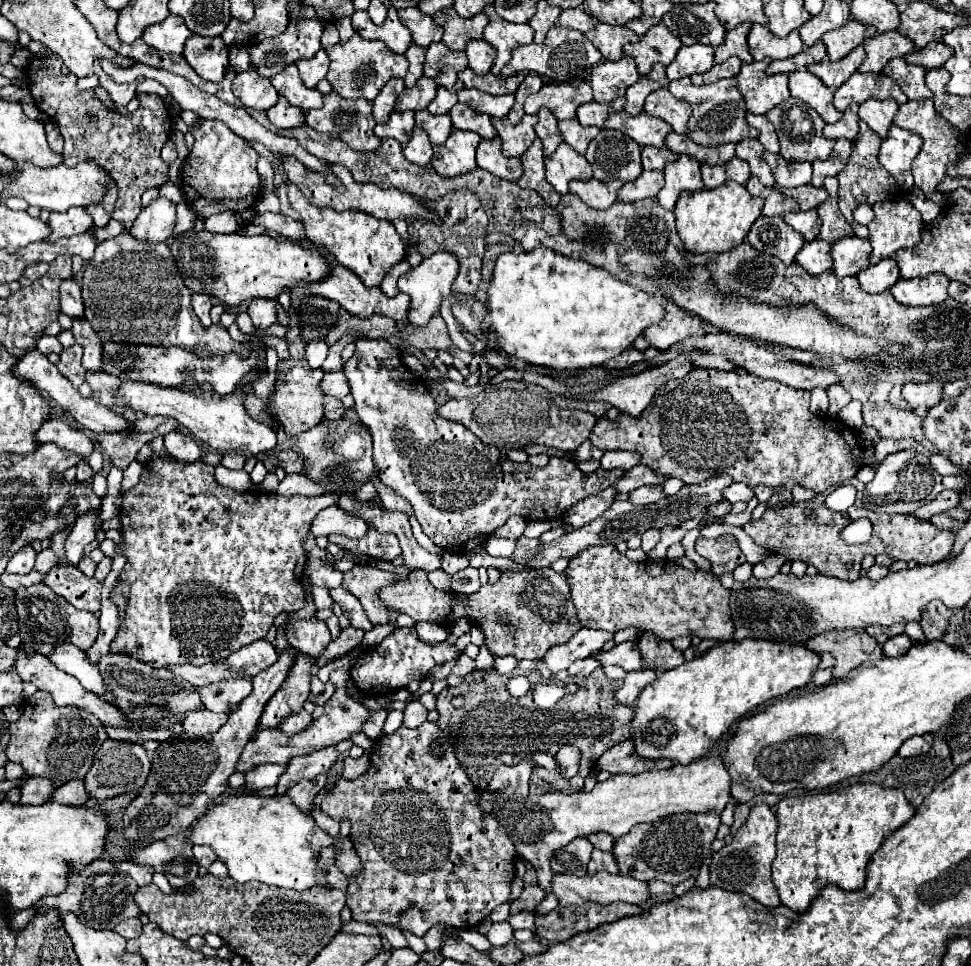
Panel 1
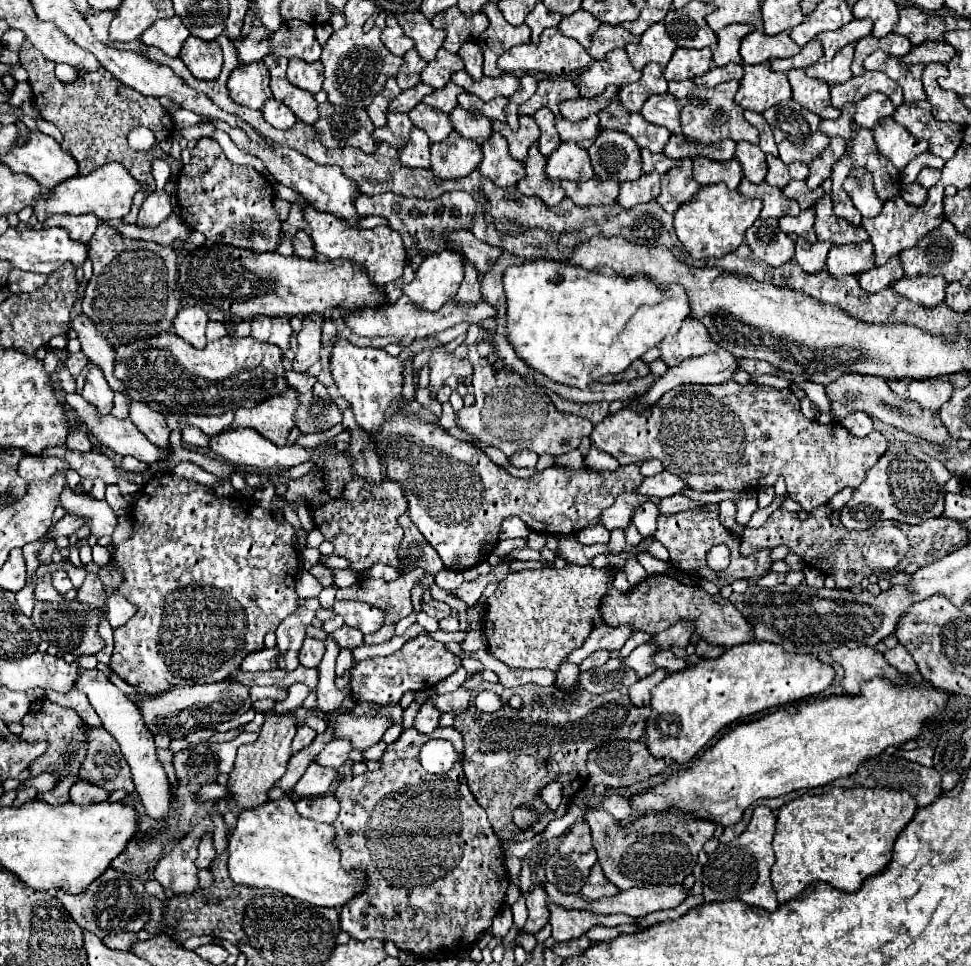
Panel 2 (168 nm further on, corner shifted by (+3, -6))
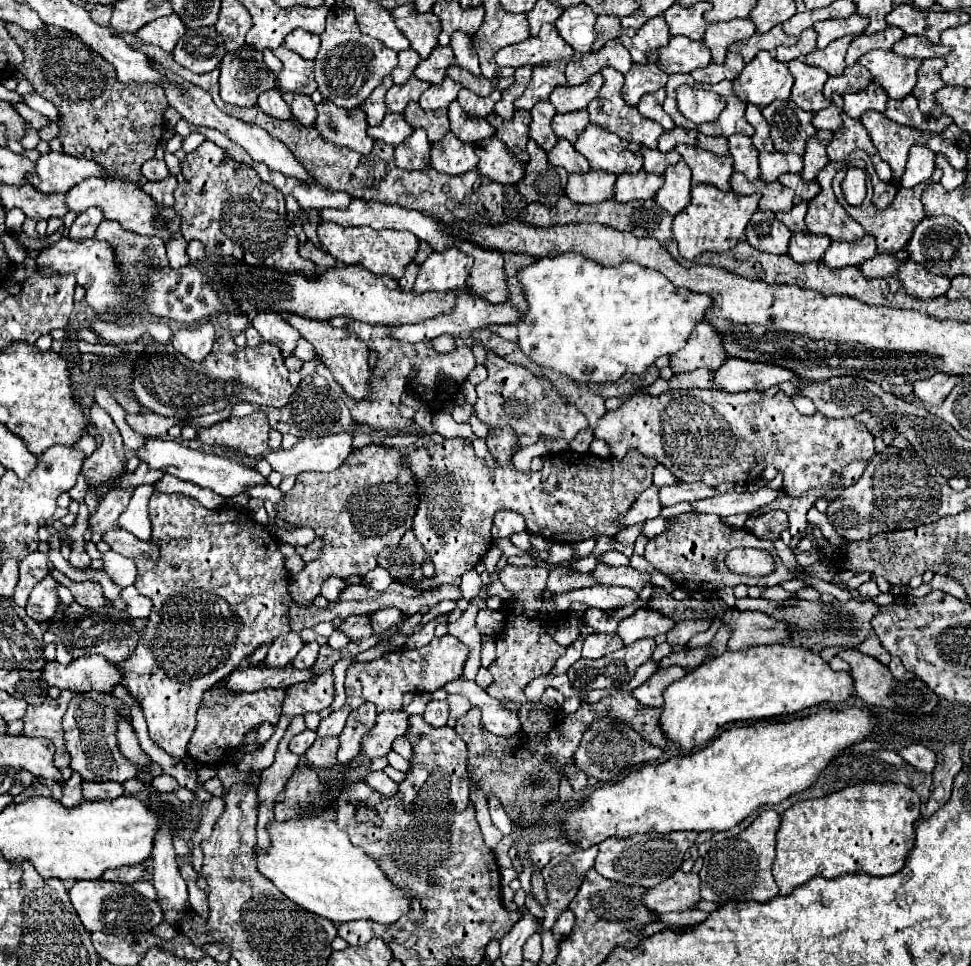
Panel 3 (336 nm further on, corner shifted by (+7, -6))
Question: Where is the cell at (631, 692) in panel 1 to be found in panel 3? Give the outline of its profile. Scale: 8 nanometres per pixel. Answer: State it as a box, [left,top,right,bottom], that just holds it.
[633,666,687,708]

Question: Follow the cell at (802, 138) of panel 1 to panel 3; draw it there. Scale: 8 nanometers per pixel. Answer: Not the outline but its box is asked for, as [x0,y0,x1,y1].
[763,100,817,152]

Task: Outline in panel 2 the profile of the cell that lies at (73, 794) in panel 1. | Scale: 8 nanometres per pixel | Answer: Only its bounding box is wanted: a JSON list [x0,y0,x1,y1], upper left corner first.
[69,780,109,806]

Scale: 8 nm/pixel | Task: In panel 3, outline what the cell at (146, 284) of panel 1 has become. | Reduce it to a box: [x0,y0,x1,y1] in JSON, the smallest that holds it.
[95,220,169,268]

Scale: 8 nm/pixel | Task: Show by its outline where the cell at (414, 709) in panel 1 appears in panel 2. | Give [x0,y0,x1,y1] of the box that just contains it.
[413,702,441,734]

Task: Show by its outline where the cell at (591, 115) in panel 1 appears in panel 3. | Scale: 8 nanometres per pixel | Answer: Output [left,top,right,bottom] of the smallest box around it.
[551,74,603,114]

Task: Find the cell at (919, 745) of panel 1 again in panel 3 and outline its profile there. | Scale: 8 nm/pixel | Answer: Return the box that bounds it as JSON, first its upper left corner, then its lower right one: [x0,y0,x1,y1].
[899,744,937,772]

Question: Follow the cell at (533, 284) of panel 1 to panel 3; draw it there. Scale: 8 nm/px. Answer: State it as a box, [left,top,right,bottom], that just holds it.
[517,252,711,384]

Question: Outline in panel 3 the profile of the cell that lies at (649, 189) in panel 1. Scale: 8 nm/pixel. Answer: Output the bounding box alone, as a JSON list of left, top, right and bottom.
[615,170,661,202]

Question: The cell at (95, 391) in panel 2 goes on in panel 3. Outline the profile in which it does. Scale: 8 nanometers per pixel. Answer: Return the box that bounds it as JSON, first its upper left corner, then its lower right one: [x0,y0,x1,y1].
[81,404,125,500]

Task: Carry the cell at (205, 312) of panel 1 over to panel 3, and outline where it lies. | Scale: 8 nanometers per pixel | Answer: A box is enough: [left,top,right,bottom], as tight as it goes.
[171,324,215,362]

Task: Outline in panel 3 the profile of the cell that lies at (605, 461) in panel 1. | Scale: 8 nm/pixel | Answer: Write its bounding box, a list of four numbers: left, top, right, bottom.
[653,466,679,486]

